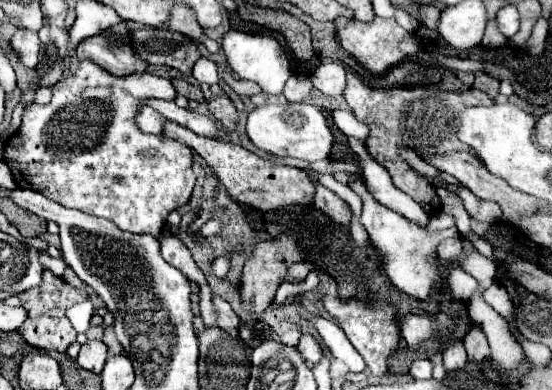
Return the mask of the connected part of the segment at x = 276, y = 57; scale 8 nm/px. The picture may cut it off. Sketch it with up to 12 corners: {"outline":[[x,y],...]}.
{"outline":[[230,29],[222,49],[234,75],[280,95],[290,77],[272,35]]}

